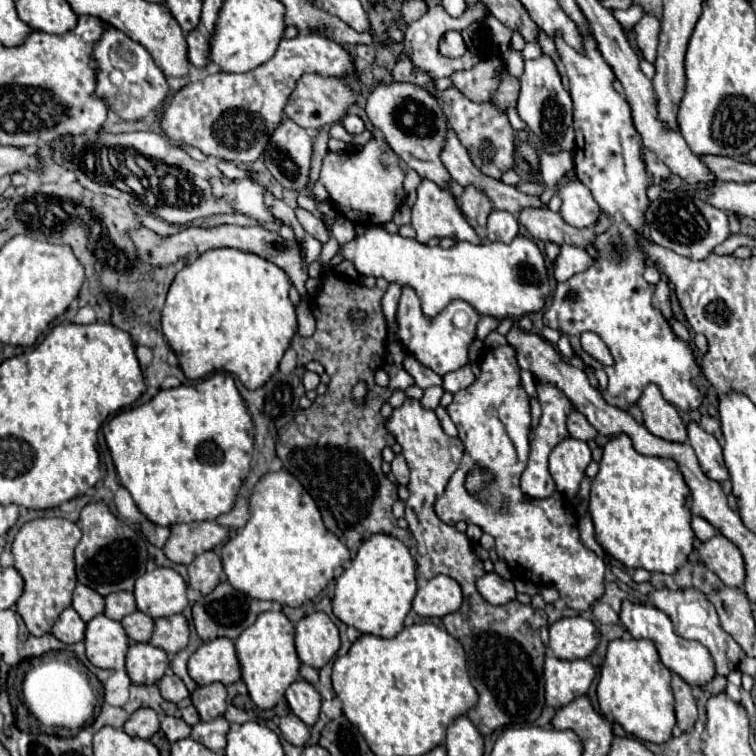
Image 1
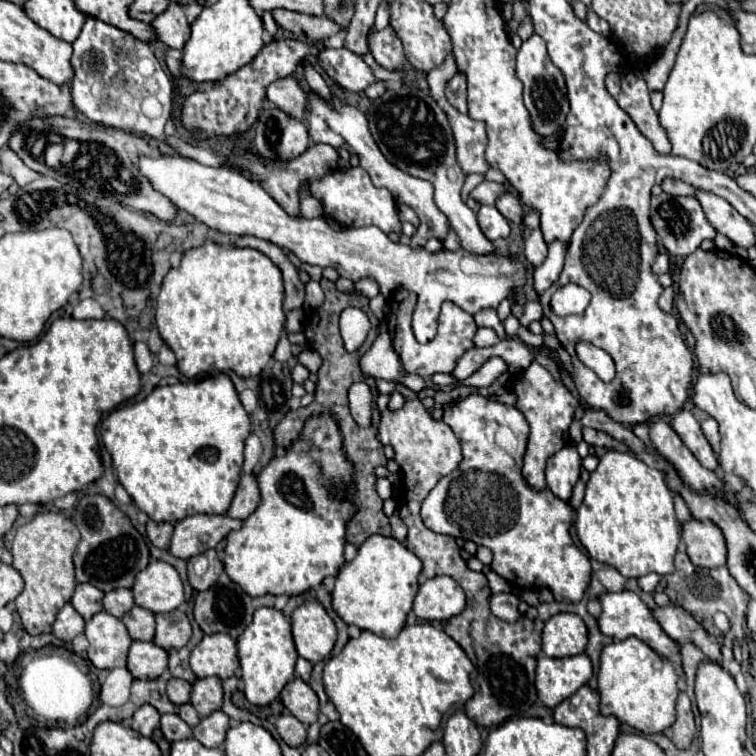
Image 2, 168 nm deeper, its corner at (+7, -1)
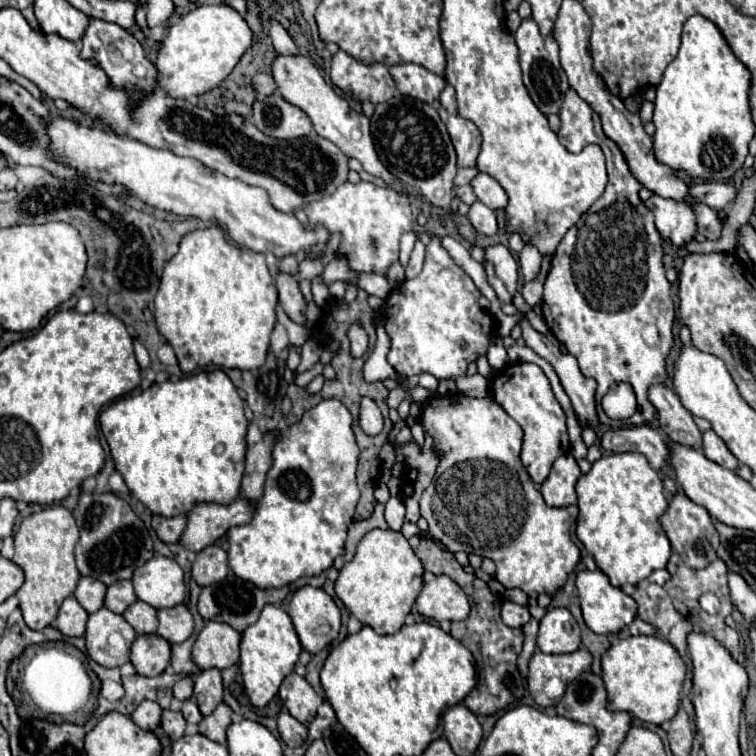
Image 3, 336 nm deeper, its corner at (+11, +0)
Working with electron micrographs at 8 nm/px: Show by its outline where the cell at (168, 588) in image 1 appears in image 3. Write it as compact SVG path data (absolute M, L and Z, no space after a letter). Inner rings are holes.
M155 556L137 572L133 572L135 594L141 602L147 602L153 608L171 608L183 602L183 570L179 564L165 556Z

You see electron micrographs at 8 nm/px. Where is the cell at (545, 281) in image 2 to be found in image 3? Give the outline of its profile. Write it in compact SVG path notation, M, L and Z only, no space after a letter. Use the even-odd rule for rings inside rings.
M547 254L547 256L543 256L543 264L541 264L541 272L537 274L537 278L535 280L531 280L531 282L527 282L525 286L523 286L523 298L527 300L527 304L531 304L531 306L535 306L535 304L539 304L541 302L541 294L543 294L543 282L545 282L545 276L549 274L549 260L551 260L551 256Z

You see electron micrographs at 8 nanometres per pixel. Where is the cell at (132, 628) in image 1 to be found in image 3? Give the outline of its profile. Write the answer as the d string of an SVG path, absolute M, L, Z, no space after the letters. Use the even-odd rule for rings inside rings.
M141 600L131 604L125 612L123 618L133 626L135 634L155 634L157 632L157 610Z

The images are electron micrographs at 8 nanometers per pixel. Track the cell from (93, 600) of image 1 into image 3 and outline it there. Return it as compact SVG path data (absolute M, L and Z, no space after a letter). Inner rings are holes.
M83 576L73 592L73 596L77 598L77 602L91 614L97 612L99 608L103 608L103 600L105 600L105 590L107 586L101 584L99 580L93 580L89 576Z

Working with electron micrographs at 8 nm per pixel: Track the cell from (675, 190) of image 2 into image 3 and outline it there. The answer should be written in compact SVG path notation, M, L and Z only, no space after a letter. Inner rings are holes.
M699 182L689 186L689 196L697 200L697 204L709 204L709 208L725 208L735 200L737 190L725 182Z

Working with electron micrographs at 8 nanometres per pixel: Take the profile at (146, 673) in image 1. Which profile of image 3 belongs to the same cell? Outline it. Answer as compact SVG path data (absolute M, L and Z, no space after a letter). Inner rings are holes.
M151 634L137 636L131 646L131 664L141 676L159 676L171 658L171 646L167 640Z

